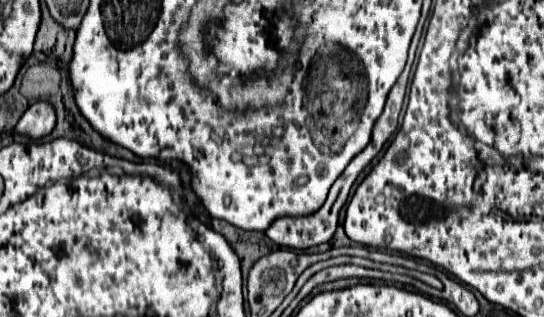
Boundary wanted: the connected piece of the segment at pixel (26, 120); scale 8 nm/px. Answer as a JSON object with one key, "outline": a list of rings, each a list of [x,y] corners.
{"outline":[[[36,101],[32,103],[26,113],[20,117],[16,131],[30,135],[32,139],[48,135],[56,125],[56,111],[54,105],[48,101]]]}

